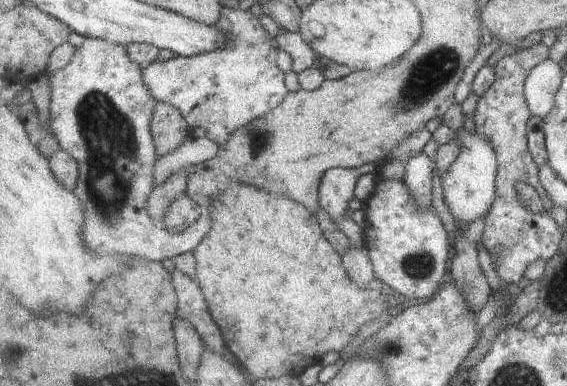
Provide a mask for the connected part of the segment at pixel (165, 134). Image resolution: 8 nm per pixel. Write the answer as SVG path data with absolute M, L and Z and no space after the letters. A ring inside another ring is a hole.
M158 102L151 129L159 157L173 153L191 136L183 114L174 105L165 102Z

